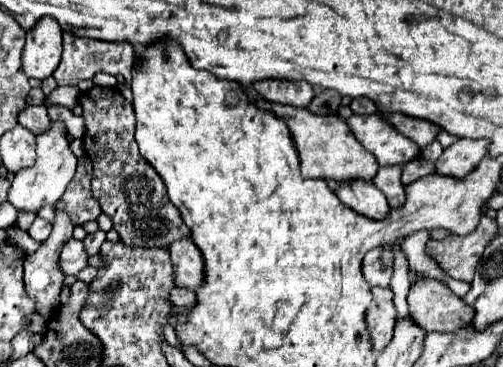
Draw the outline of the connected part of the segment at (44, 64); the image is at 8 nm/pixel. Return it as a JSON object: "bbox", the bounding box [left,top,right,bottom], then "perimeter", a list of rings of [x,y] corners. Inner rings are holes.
{"bbox":[21,18,61,80],"perimeter":[[[43,18],[33,30],[27,32],[25,50],[21,56],[23,72],[27,78],[45,80],[61,62],[61,28],[53,18]]]}

